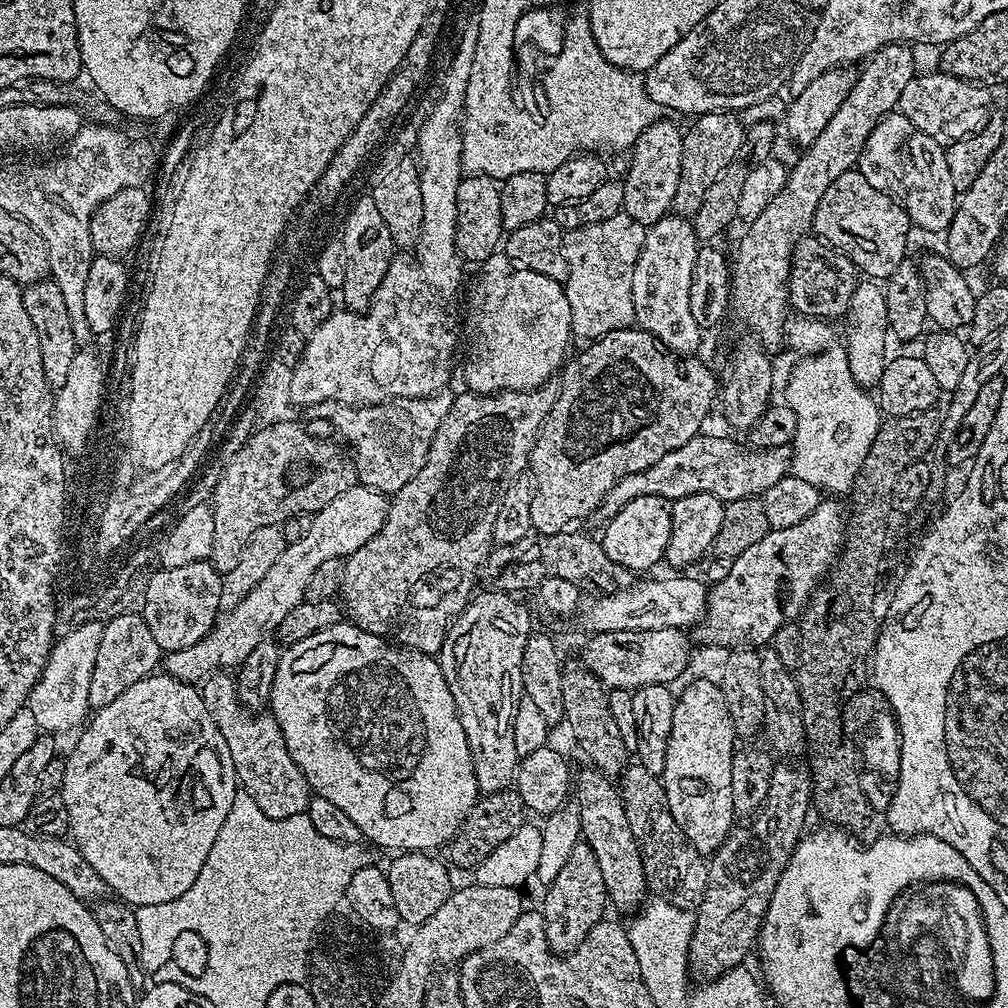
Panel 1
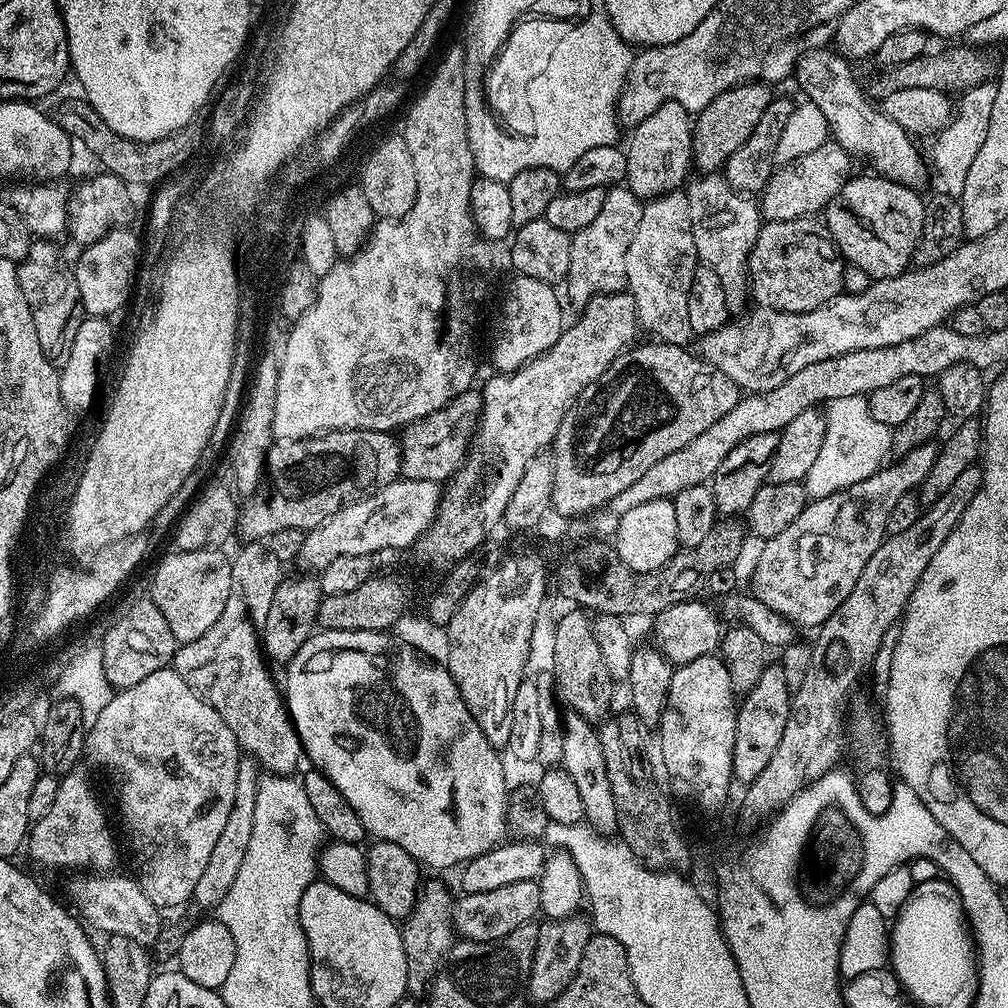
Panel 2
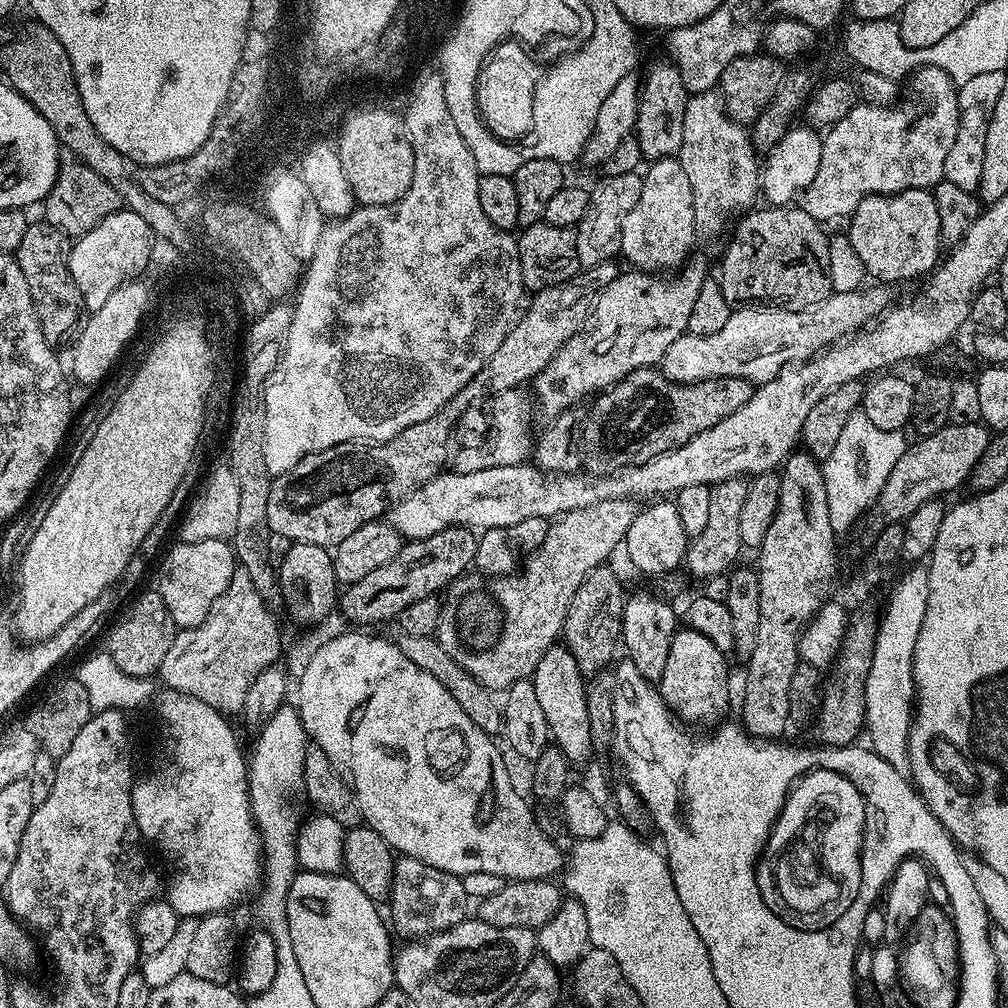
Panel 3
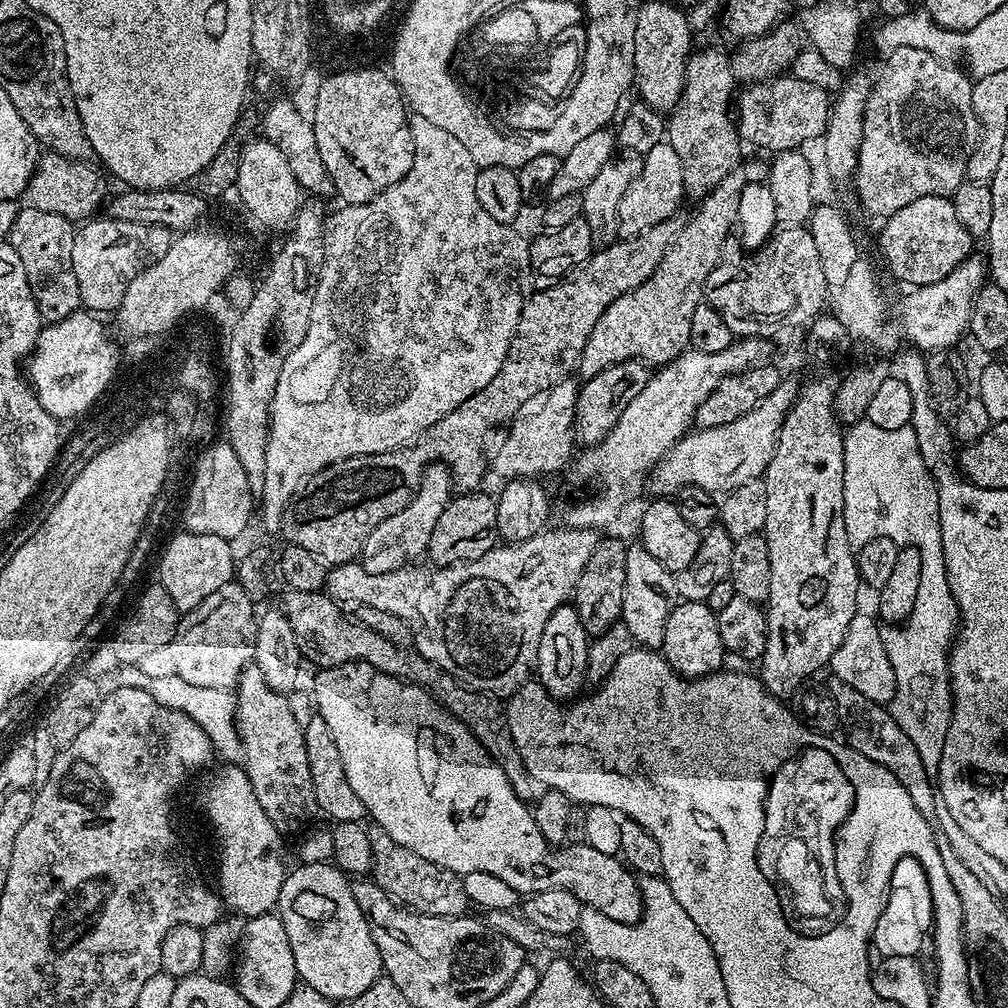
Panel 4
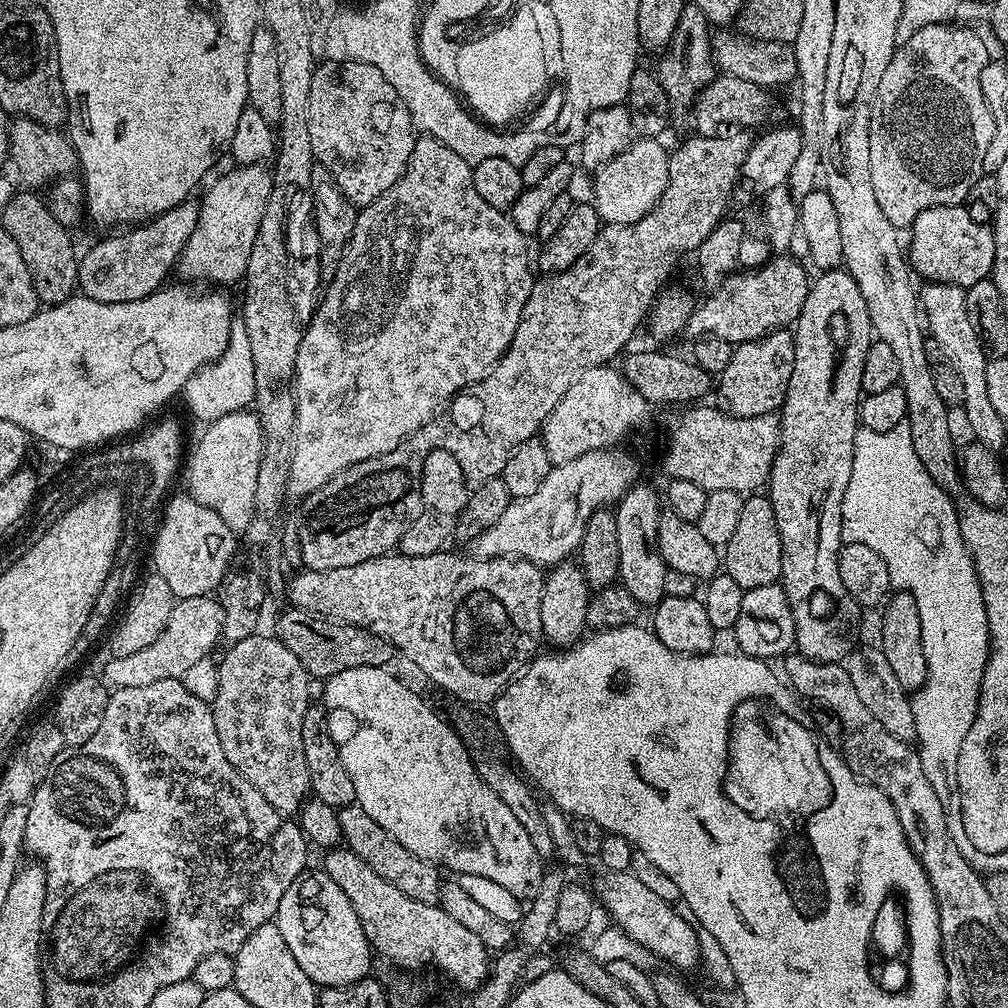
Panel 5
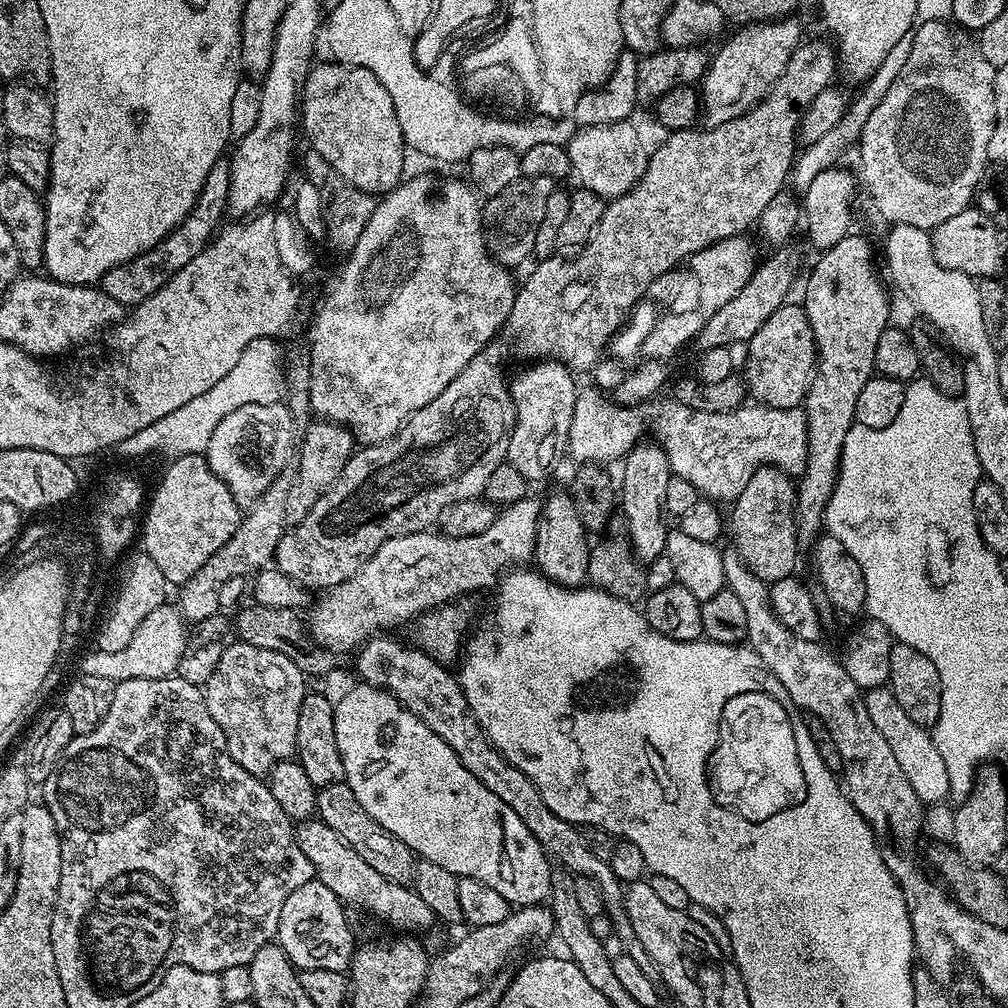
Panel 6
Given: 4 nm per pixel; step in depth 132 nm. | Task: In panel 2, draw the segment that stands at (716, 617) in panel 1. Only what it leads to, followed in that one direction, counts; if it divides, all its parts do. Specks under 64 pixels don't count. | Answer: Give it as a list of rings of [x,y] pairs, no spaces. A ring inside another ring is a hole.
[[[932,442],[918,446],[903,453],[897,459],[900,460],[897,464],[885,463],[874,474],[870,474],[870,478],[854,482],[854,486],[846,490],[805,504],[802,514],[798,514],[798,518],[794,518],[794,522],[790,522],[790,526],[786,526],[782,534],[766,540],[762,558],[759,559],[750,581],[751,595],[782,618],[786,618],[797,629],[819,629],[826,618],[830,618],[830,614],[834,614],[834,610],[838,610],[838,606],[846,602],[850,590],[854,590],[862,570],[866,570],[866,562],[870,562],[874,550],[878,550],[878,546],[882,546],[888,536],[888,523],[894,506],[898,506],[902,497],[919,489],[934,466],[937,451],[937,445]]]

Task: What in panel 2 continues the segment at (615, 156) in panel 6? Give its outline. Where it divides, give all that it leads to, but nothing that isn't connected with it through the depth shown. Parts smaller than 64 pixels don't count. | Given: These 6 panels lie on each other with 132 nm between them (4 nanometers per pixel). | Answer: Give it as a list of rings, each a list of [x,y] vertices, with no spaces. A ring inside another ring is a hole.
[[[677,190],[667,192],[664,196],[657,196],[649,200],[642,210],[642,222],[638,222],[638,230],[634,230],[634,238],[630,238],[630,250],[626,250],[626,278],[628,288],[634,298],[636,318],[641,329],[653,332],[657,341],[665,344],[687,345],[688,339],[694,336],[690,326],[690,310],[688,309],[688,295],[690,282],[694,278],[694,270],[698,266],[694,234],[690,226],[690,206],[687,195]]]

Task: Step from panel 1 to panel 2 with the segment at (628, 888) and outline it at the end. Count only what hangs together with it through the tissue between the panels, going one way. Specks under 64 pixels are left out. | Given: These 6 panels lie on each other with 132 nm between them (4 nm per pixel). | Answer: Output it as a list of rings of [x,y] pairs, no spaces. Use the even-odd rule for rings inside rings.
[[[572,714],[564,721],[562,767],[578,786],[578,795],[582,797],[584,820],[593,832],[612,834],[617,831],[614,790],[610,790],[610,774],[606,774],[606,758],[602,758],[602,742],[597,725],[590,720]]]

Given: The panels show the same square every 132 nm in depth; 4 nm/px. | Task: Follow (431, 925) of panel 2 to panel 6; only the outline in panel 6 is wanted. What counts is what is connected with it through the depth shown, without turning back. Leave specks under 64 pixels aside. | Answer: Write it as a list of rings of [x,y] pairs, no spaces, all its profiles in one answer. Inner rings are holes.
[[[346,782],[331,784],[317,791],[316,816],[326,826],[330,826],[330,830],[334,830],[334,834],[342,837],[367,864],[374,866],[374,870],[378,870],[378,874],[382,874],[382,878],[390,878],[390,882],[411,885],[417,857],[401,840],[394,838],[394,834],[390,834],[385,828],[378,826],[378,822],[374,822],[374,818],[370,818],[370,814],[366,814],[366,810],[362,810],[362,802],[358,802],[358,798],[354,798],[354,790],[350,790],[350,786]]]

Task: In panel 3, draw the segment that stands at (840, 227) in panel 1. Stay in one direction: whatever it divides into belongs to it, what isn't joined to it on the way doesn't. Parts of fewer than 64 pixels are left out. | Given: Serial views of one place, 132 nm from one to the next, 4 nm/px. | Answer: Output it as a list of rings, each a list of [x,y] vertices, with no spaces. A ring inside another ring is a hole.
[[[907,188],[892,196],[868,196],[852,211],[847,224],[848,241],[862,258],[865,273],[876,279],[873,281],[893,286],[903,280],[927,277],[941,259],[938,206],[929,189]]]

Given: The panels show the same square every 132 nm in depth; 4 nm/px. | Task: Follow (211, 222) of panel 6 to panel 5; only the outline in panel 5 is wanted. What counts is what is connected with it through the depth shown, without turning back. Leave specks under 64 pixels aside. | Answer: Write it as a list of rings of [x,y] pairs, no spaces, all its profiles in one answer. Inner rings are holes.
[[[189,198],[161,216],[154,216],[143,224],[120,230],[117,236],[98,241],[85,256],[83,253],[79,257],[79,291],[94,298],[94,302],[138,302],[138,298],[159,293],[169,279],[168,271],[179,265],[182,250],[198,226],[199,209],[199,203]]]

